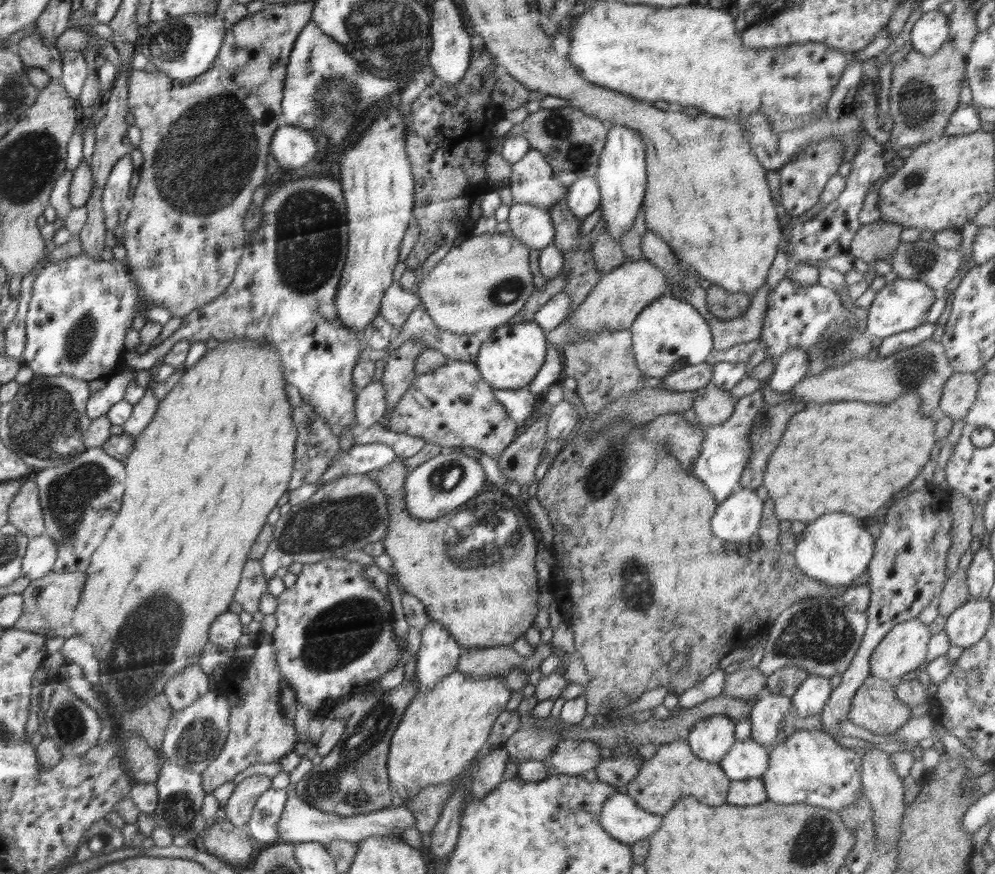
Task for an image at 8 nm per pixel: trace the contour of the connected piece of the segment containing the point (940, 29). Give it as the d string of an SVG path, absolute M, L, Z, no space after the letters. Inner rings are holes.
M938 9L926 12L914 24L910 42L914 50L932 56L949 40L949 17Z

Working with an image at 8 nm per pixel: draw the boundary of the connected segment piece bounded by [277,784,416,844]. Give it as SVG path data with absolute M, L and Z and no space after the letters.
M290 784L287 788L287 800L284 811L280 815L277 831L279 842L286 843L323 843L326 844L332 840L347 840L348 842L358 843L371 836L381 836L402 832L404 829L414 827L414 815L410 810L403 806L387 807L378 811L373 811L364 815L356 816L336 816L336 814L320 812L308 803L304 804L301 798L298 798L295 787Z

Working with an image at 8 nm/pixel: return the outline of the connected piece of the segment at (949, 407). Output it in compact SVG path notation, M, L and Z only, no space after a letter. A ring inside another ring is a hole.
M955 372L944 385L939 400L940 415L949 416L953 421L963 420L972 408L979 387L975 373Z

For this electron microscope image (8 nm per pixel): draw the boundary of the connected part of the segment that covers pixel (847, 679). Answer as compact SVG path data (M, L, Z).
M928 483L920 490L912 491L898 499L891 507L882 511L881 533L875 539L874 554L867 568L870 579L866 584L871 590L871 599L865 610L867 629L849 668L841 674L840 686L832 690L828 703L821 713L822 731L832 739L842 734L840 722L848 720L848 711L850 711L854 694L871 674L871 654L882 637L897 624L917 618L929 602L938 598L948 580L946 579L946 557L952 544L949 535L952 528L951 493L951 489Z

